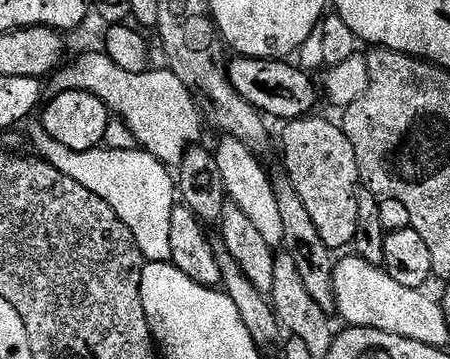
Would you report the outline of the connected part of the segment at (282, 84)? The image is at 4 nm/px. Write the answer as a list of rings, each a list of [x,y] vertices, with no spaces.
[[[236,57],[228,63],[232,86],[262,115],[290,122],[310,115],[319,98],[319,88],[311,80],[312,75],[290,61],[270,58]]]

